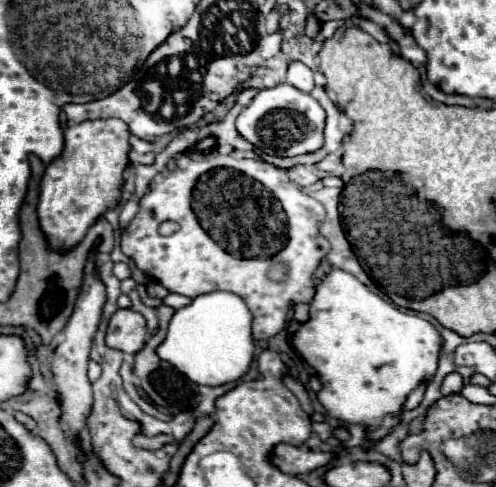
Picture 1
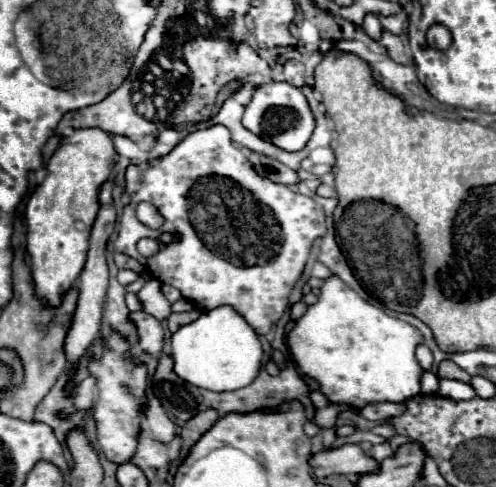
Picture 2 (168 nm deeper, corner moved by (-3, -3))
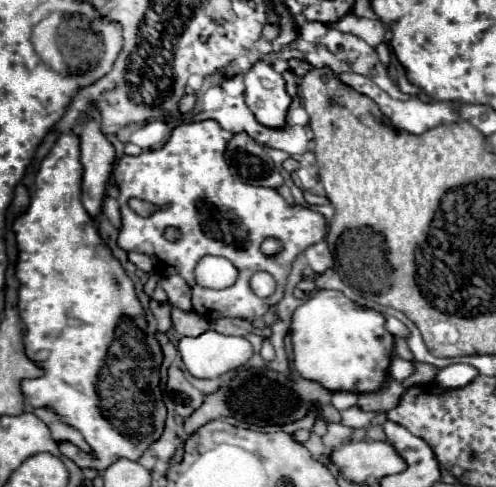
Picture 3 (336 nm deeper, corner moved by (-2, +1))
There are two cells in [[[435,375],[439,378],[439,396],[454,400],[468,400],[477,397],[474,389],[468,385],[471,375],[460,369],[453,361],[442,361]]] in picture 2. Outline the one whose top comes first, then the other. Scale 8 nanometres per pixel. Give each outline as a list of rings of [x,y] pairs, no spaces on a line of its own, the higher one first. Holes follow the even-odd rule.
[[[450,360],[442,361],[440,365],[438,365],[438,372],[435,375],[437,375],[438,378],[453,379],[464,383],[468,383],[471,376]]]
[[[439,378],[438,394],[454,400],[468,400],[477,397],[476,392],[468,383],[446,378]]]

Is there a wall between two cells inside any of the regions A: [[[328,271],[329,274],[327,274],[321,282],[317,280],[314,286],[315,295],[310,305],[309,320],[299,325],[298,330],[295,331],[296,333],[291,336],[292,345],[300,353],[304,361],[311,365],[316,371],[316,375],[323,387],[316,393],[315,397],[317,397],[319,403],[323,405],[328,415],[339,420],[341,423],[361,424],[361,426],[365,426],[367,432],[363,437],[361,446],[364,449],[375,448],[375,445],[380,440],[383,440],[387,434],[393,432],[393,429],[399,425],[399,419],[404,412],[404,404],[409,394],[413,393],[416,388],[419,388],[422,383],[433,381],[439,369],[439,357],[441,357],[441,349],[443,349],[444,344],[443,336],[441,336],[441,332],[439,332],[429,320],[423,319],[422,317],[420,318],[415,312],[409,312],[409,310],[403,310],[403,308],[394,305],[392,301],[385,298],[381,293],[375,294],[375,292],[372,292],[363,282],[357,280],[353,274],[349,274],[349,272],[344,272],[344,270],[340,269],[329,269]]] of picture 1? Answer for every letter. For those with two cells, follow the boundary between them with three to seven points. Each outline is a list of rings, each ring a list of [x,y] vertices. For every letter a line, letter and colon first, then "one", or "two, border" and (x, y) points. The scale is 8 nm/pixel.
A: one

